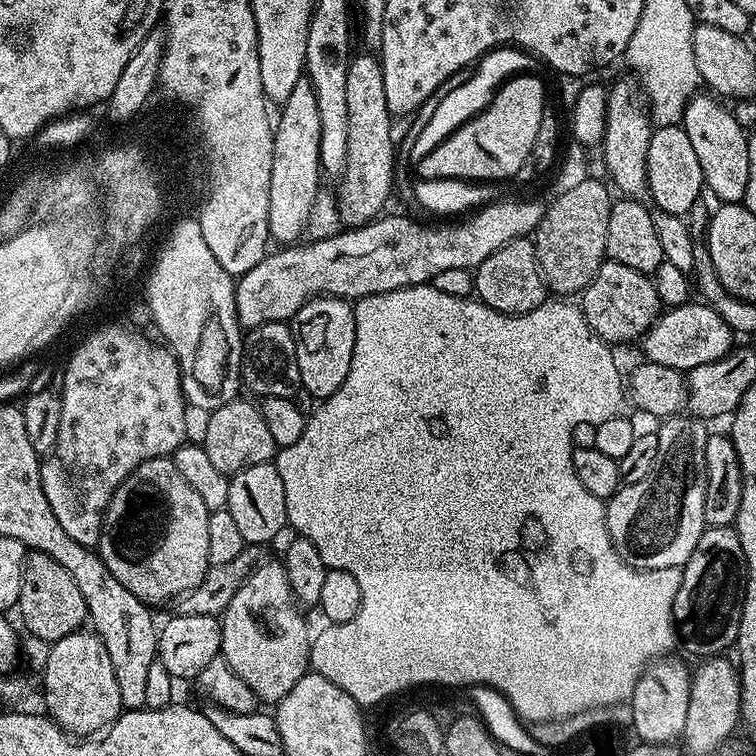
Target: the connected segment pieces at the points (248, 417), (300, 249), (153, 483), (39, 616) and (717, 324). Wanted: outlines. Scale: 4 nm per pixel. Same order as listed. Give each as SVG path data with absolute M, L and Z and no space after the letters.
M244 399L231 400L226 402L226 406L218 406L218 410L207 413L205 420L208 421L204 424L202 446L210 457L214 470L235 474L255 464L269 463L278 451L274 437L270 435L270 429L266 426L266 418L262 418L259 407L251 399Z
M503 198L492 204L477 208L471 214L465 215L461 224L423 224L420 220L411 220L408 216L381 215L363 224L360 228L340 230L337 236L328 236L325 240L316 240L313 244L297 243L295 246L284 246L275 252L269 251L254 266L254 270L246 270L244 276L235 281L237 318L241 329L251 330L278 322L283 324L291 321L296 311L313 296L339 296L349 302L360 300L363 296L386 294L390 290L409 288L411 284L427 284L442 270L462 270L480 267L480 263L494 250L506 246L506 242L519 240L535 233L536 227L544 217L545 205L531 204L528 200L512 200Z
M159 456L142 462L114 490L104 512L104 521L100 527L98 551L106 570L130 590L138 599L149 606L167 605L176 597L194 590L209 570L208 551L210 550L208 507L201 496L186 483L186 478L174 466L171 458Z
M29 551L24 557L19 612L28 627L27 635L49 642L66 638L66 634L71 632L81 631L89 619L84 595L82 590L78 590L74 578L70 578L70 574L66 574L66 570L62 570L54 558L34 551Z
M691 300L680 307L660 312L642 337L643 359L650 364L689 372L696 366L722 359L734 348L734 339L732 328L717 311L701 301Z

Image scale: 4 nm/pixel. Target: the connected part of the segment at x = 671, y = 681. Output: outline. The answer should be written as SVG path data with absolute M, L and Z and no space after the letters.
M661 658L652 661L640 675L635 689L635 717L632 728L645 744L672 744L683 737L687 706L691 700L690 668L680 660Z

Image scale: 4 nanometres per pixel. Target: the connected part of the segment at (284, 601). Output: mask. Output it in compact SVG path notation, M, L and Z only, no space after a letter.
M283 563L257 564L238 586L220 620L220 656L254 690L257 701L275 705L310 671L310 632L288 582Z

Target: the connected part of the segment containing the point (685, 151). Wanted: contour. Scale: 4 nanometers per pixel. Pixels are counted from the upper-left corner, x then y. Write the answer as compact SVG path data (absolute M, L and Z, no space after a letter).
M662 124L653 131L646 152L646 178L648 196L659 211L687 217L692 207L701 203L700 192L705 191L702 165L698 162L698 154L694 151L694 146L690 143L683 126Z

